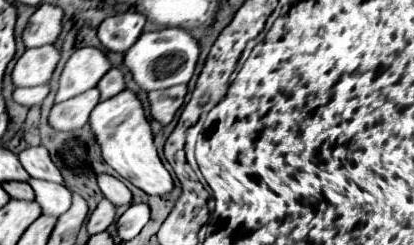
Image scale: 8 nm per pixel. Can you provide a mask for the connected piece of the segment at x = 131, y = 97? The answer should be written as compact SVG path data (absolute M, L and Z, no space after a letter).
M124 89L123 92L115 94L113 98L99 102L99 106L95 106L95 110L91 112L89 124L101 146L103 160L121 178L129 180L133 186L137 186L145 194L161 196L161 194L171 192L171 188L173 188L171 174L165 170L165 166L161 164L161 160L157 156L149 120L145 118L139 98L131 90Z

